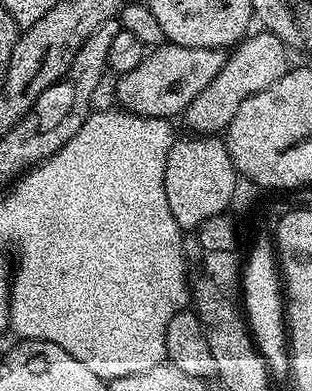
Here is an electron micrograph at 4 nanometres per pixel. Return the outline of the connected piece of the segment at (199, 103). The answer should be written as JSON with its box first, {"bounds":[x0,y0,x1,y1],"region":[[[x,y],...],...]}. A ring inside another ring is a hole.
{"bounds":[181,29,289,135],"region":[[[262,29],[248,34],[230,52],[226,65],[193,97],[193,101],[183,110],[181,122],[191,133],[196,135],[219,135],[226,132],[229,121],[233,121],[233,113],[241,109],[241,101],[261,93],[261,89],[269,89],[273,81],[281,81],[281,77],[289,69],[287,55],[289,48],[281,42],[273,33]]]}

